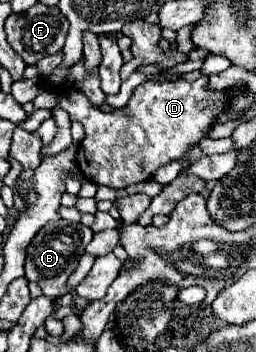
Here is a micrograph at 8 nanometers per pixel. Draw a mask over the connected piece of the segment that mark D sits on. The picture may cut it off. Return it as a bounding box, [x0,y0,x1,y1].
[59,77,223,189]

